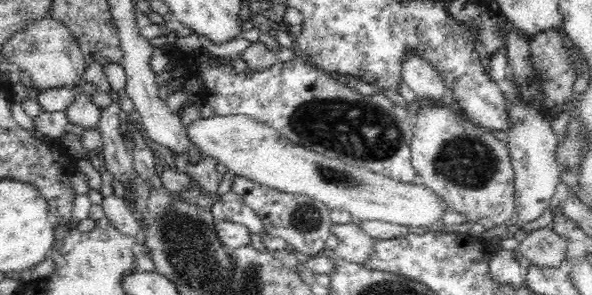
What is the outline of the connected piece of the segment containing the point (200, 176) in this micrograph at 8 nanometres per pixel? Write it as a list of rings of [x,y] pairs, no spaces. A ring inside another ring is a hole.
[[[201,152],[199,162],[193,163],[189,161],[187,155],[181,155],[181,153],[173,153],[172,155],[175,162],[174,169],[177,172],[188,174],[192,180],[201,183],[203,192],[217,192],[220,183],[219,172],[215,167],[217,161],[213,156]]]

